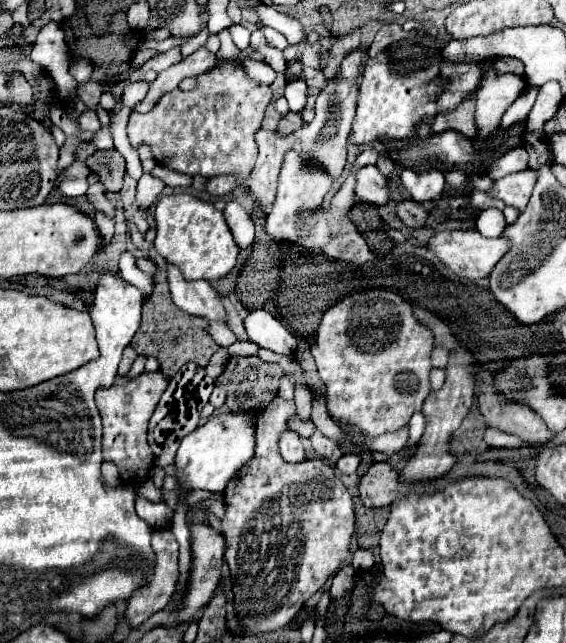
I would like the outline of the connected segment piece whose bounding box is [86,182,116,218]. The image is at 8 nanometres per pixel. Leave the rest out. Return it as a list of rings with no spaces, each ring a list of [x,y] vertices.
[[[96,182],[96,184],[92,184],[92,186],[88,188],[86,198],[88,198],[88,202],[92,204],[92,208],[94,208],[96,212],[102,212],[102,214],[106,214],[108,218],[114,218],[116,208],[106,200],[106,192],[104,192],[104,186],[102,186],[100,182]]]

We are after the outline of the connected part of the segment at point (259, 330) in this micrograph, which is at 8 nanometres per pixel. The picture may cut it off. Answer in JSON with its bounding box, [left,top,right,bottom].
[244,310,296,354]

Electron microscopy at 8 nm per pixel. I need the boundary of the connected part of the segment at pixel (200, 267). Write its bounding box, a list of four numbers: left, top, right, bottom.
[154,194,240,282]

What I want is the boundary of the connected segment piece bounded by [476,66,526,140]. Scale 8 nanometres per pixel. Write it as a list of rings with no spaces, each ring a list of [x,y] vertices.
[[[488,66],[476,90],[476,122],[480,128],[480,140],[486,140],[498,130],[506,108],[520,96],[524,88],[526,82],[520,76],[498,74],[494,66]]]

